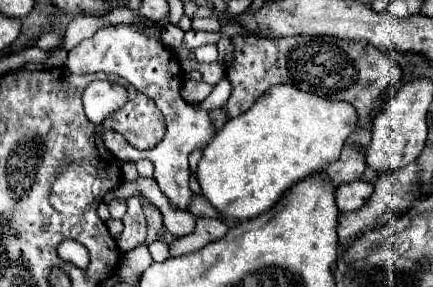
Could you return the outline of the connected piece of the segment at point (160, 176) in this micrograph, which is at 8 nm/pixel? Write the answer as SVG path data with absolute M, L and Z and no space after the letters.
M144 19L142 23L122 23L122 25L108 25L98 29L92 37L80 41L72 51L68 51L66 57L66 69L70 73L86 75L86 73L112 73L126 79L130 85L134 85L140 93L148 95L156 107L166 117L166 137L156 145L154 149L140 151L130 147L126 139L122 139L116 131L104 131L102 139L104 145L110 149L110 153L120 161L138 161L138 159L150 159L154 163L154 179L160 187L160 191L168 197L170 205L180 211L188 211L192 203L192 191L188 187L190 169L188 169L188 155L196 149L206 149L206 145L214 139L216 127L210 117L210 111L200 109L196 103L186 103L178 91L180 91L180 65L176 69L176 57L174 53L162 43L162 27L158 21Z

